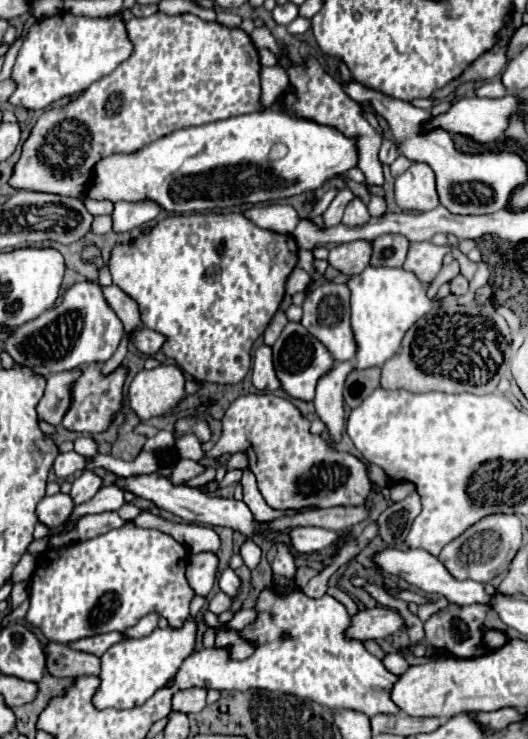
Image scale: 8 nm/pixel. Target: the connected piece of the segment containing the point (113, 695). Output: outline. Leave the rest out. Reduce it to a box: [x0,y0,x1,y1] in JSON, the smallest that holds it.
[94,618,198,708]

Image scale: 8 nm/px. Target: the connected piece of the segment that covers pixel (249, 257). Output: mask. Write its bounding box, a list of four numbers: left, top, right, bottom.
[108,212,298,384]

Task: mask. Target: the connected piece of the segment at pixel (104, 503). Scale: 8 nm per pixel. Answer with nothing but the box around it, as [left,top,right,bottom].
[70,484,124,520]

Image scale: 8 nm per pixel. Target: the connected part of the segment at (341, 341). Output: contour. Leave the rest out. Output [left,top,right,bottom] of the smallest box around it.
[302,284,358,362]

